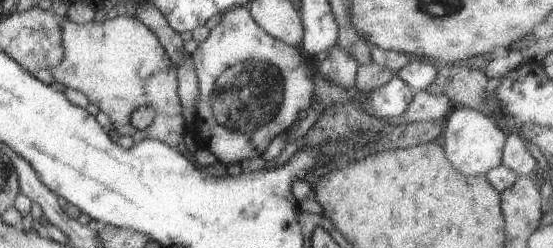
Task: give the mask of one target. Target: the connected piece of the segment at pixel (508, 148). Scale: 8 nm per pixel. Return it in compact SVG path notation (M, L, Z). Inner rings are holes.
M507 134L503 143L500 164L506 166L517 177L537 175L535 158L527 150L527 144L518 134Z

